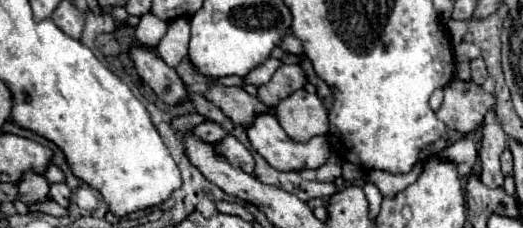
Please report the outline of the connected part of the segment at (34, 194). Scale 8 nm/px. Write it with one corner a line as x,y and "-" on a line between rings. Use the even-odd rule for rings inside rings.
26,173
24,179
18,183
18,189
20,189
20,197
22,197
22,201
26,205
32,205
32,203
40,203
40,201
50,199
48,197
50,183
46,181
46,177
36,175
36,173

